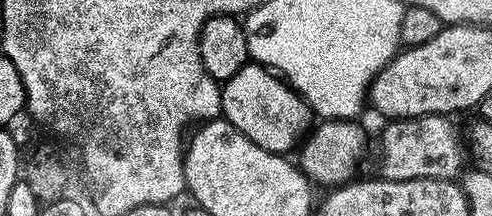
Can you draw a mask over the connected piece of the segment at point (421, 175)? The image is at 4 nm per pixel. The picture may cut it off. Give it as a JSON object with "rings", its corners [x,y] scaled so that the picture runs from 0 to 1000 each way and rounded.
{"rings":[[[854,532],[841,551],[801,551],[785,565],[766,662],[766,792],[776,829],[835,838],[837,829],[919,829],[947,787],[949,681],[941,625],[929,611],[919,546],[900,532]]]}

